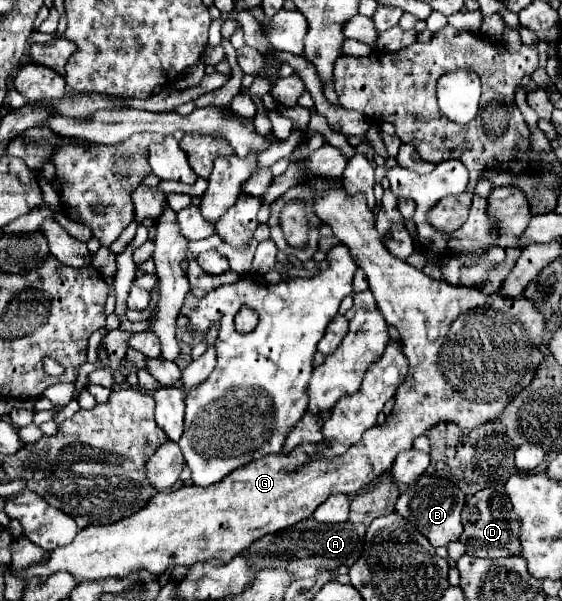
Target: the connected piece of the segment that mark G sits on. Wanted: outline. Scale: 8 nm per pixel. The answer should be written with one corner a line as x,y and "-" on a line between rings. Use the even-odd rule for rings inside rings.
315,180
307,184
313,190
323,192
325,196
319,198
313,204
313,212
331,226
335,238
345,244
351,250
351,256
355,264
367,274
369,288
377,300
379,310
383,312
389,326
395,326
401,344
403,354
409,362
409,374
405,384
397,390
397,400
393,412
387,416
383,426
373,426
363,434
363,440
353,444
345,454
333,458
333,460
311,460
307,450
293,452
289,456
277,454
277,456
265,456
261,460
253,460
253,464
241,466
221,484
211,484
207,488
203,486
183,486
177,492
159,492
149,500
141,512
135,512
133,516
127,516
125,520
97,526
91,524
89,528
79,530
75,540
67,544
65,548
57,548
49,552
45,560
41,560
35,566
29,566
25,570
17,570
17,578
29,582
31,578
47,580
51,574
65,570
69,572
77,582
83,580
101,580
101,578
125,578
133,572
153,572
155,576
161,576
165,570
173,566
191,566
195,562
207,562
207,560
221,560
227,564
233,556
237,556
241,550
251,546
257,538
279,532
287,526
293,526
301,520
307,520
315,508
333,492
353,494
363,490
373,480
381,478
389,468
393,466
393,460
399,452
409,450
411,442
425,434
429,428
441,422
455,422
463,432
469,432
493,418
497,418
503,408
521,392
527,388
533,380
535,368
543,360
543,354
539,346
543,344
545,334
545,320
535,306
525,300
513,300
503,298
499,292
483,294
477,288
467,286
451,286
443,280
433,280
425,276
421,270
413,268
411,264
399,260
393,256
381,242
377,230
375,230
375,216
365,204
365,196
347,196
339,180
-
429,330
439,330
439,340
429,340

